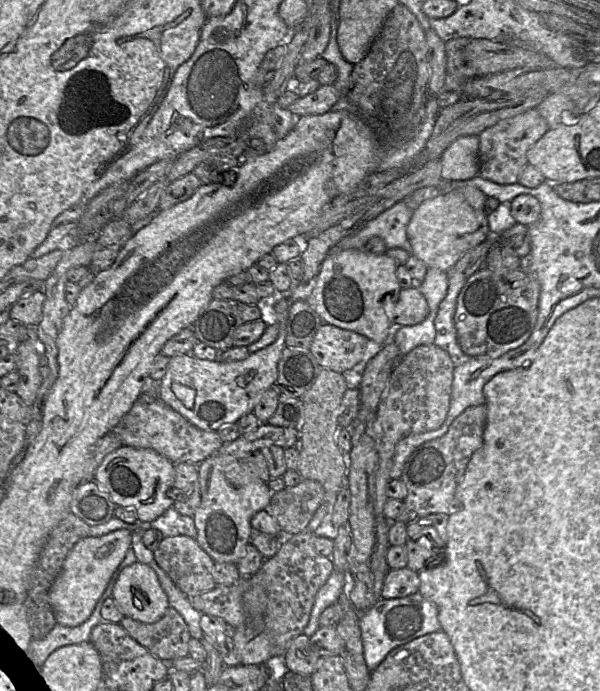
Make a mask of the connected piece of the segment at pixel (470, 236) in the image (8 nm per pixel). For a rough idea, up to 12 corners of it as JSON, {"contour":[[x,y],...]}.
{"contour":[[440,190],[412,213],[411,253],[449,271],[489,233],[486,195]]}

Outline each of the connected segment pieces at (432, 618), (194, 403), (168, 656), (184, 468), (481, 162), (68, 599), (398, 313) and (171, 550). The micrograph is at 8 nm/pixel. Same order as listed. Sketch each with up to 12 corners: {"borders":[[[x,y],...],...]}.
{"borders":[[[418,591],[360,612],[364,660],[375,670],[394,648],[442,631]],[[289,291],[279,334],[243,360],[171,357],[160,401],[217,431],[253,412],[274,387],[286,347]],[[169,606],[154,623],[120,625],[164,662],[189,655],[191,635]],[[174,463],[173,507],[192,517],[201,502],[197,465]],[[536,108],[479,135],[478,175],[515,184],[549,129]],[[131,531],[84,537],[49,590],[57,623],[91,616]],[[417,287],[400,290],[390,322],[413,326],[429,313]],[[185,535],[167,536],[157,564],[189,599],[212,590],[215,562]]]}

